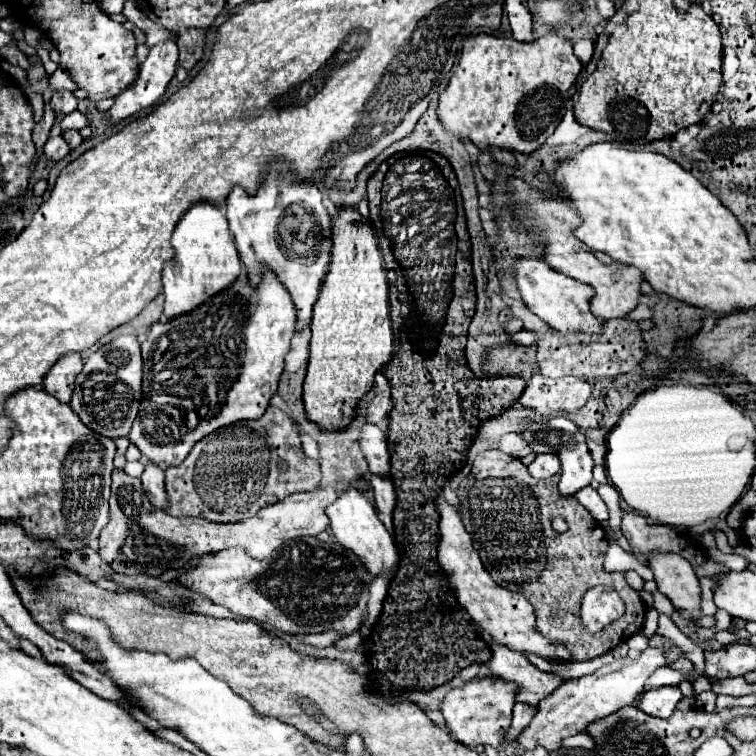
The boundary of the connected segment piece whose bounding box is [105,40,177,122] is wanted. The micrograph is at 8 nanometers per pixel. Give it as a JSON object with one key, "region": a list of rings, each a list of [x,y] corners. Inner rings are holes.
{"region":[[[167,40],[167,42],[159,42],[157,46],[153,46],[149,50],[149,56],[143,64],[139,64],[139,72],[137,72],[137,78],[133,80],[133,84],[123,90],[121,94],[115,96],[115,104],[111,106],[111,110],[105,112],[105,120],[107,122],[119,122],[131,114],[137,114],[139,110],[143,108],[149,108],[153,106],[165,92],[169,80],[173,78],[175,74],[175,66],[177,66],[177,46],[173,40]]]}

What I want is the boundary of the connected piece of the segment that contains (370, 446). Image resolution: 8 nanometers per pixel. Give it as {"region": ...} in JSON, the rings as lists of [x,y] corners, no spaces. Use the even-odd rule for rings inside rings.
{"region":[[[365,424],[359,434],[359,448],[369,464],[369,472],[389,476],[389,450],[385,446],[385,432],[381,432],[375,424]]]}

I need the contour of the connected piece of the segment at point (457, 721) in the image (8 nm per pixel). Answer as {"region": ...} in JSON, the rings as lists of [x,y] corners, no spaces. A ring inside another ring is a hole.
{"region":[[[473,678],[459,688],[451,688],[439,704],[439,712],[445,718],[445,728],[451,738],[469,748],[475,748],[477,744],[491,744],[493,748],[499,748],[501,730],[511,724],[515,690],[517,688],[513,684],[495,678]]]}

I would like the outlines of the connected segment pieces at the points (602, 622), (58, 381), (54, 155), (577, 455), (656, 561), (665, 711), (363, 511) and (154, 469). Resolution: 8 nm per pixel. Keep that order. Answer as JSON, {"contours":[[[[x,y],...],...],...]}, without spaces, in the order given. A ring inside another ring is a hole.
{"contours":[[[[607,586],[589,588],[581,602],[579,620],[587,632],[599,632],[609,622],[617,620],[625,614],[625,602],[621,600],[619,592]]],[[[75,352],[65,354],[53,364],[49,374],[43,378],[43,388],[57,400],[69,402],[73,384],[75,384],[75,376],[81,372],[81,368],[83,368],[81,354],[75,354]]],[[[55,136],[55,138],[49,138],[45,142],[43,152],[45,152],[45,156],[49,160],[55,160],[57,162],[57,160],[61,160],[61,158],[65,158],[69,154],[69,146],[67,146],[67,142],[61,136]]],[[[551,416],[551,418],[543,418],[541,422],[535,420],[525,420],[523,422],[523,432],[521,438],[531,446],[531,450],[535,452],[557,452],[561,458],[561,480],[559,480],[559,492],[563,496],[573,496],[577,490],[585,488],[591,484],[593,476],[591,476],[591,468],[593,468],[593,458],[589,454],[587,442],[583,432],[569,420],[563,416]]],[[[649,552],[647,566],[655,574],[655,582],[659,586],[659,592],[665,594],[675,608],[681,610],[683,618],[697,620],[699,614],[699,580],[693,572],[693,566],[679,554],[671,552]]],[[[661,686],[655,690],[643,692],[639,696],[639,708],[643,712],[647,712],[649,716],[669,718],[681,698],[683,698],[683,694],[677,686]]],[[[337,482],[337,490],[339,490],[337,500],[325,508],[325,514],[331,520],[333,536],[337,538],[337,542],[341,546],[353,550],[361,558],[361,562],[365,562],[367,570],[373,576],[389,572],[391,566],[397,562],[397,550],[395,550],[391,534],[379,522],[373,504],[369,502],[369,498],[361,490],[357,490],[349,482]]],[[[145,460],[145,470],[141,474],[141,482],[143,482],[143,490],[149,498],[149,502],[157,508],[165,508],[167,506],[167,498],[165,498],[165,476],[163,476],[163,468],[159,464],[153,464],[151,460]]]]}

